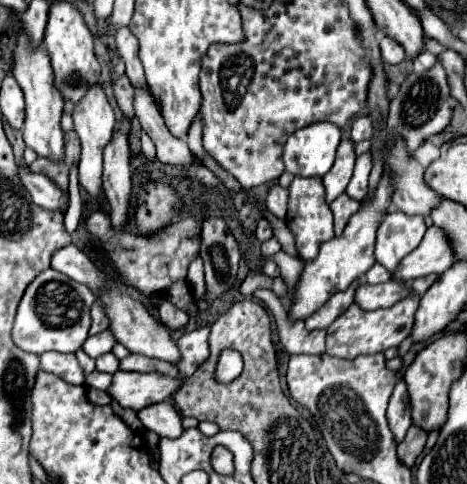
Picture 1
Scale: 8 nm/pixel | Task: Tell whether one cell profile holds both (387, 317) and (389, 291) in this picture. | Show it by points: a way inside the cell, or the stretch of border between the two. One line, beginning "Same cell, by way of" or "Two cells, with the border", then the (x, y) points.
Two cells, with the border (354, 303), (361, 306), (364, 310), (377, 310), (389, 308), (409, 295)

